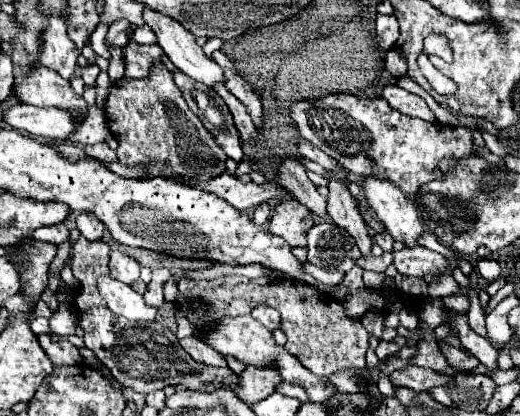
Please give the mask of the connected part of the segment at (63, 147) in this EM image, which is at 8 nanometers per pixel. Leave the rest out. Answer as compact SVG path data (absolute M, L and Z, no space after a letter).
M53 144L53 148L59 148L59 152L63 152L63 156L71 158L71 160L79 160L79 158L87 158L87 154L83 152L83 146L75 146L75 144Z

